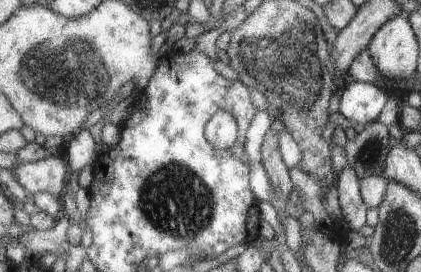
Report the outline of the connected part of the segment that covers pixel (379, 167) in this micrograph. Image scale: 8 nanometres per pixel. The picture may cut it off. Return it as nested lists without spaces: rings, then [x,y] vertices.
[[[375,121],[358,133],[355,140],[350,141],[344,150],[347,161],[355,169],[358,178],[365,179],[367,175],[385,175],[385,165],[392,144],[389,126]]]

